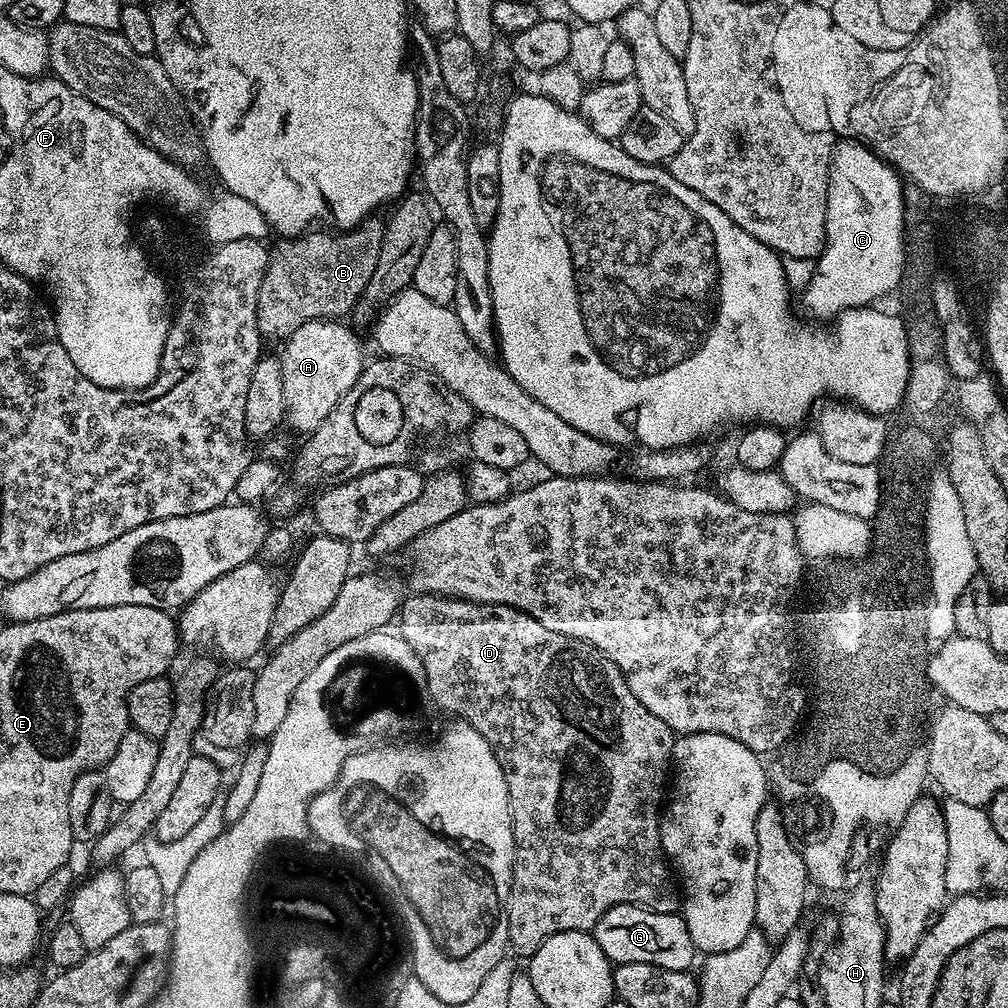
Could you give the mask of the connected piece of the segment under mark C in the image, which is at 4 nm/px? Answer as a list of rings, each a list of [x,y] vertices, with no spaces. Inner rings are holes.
[[[840,138],[832,145],[826,238],[816,261],[816,273],[802,289],[804,308],[816,322],[832,322],[848,308],[862,308],[900,287],[904,266],[905,181],[867,143]]]

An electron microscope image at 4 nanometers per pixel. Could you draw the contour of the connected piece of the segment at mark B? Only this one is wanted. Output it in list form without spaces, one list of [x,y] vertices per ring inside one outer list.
[[[373,214],[368,217],[368,219],[364,220],[360,223],[360,225],[357,228],[349,228],[347,230],[309,230],[304,233],[303,236],[293,236],[291,238],[280,238],[277,239],[275,242],[276,245],[271,245],[271,247],[268,248],[268,261],[266,262],[266,270],[262,274],[262,286],[258,286],[258,290],[256,291],[256,325],[258,326],[258,330],[260,331],[261,337],[265,341],[268,340],[277,340],[277,342],[283,342],[288,339],[288,336],[290,334],[294,334],[294,330],[298,330],[298,326],[302,326],[306,322],[314,322],[315,320],[336,320],[337,318],[344,318],[344,315],[347,314],[348,311],[351,310],[352,307],[356,304],[356,299],[359,301],[361,297],[363,297],[364,291],[366,290],[366,286],[370,282],[370,274],[374,274],[374,266],[378,262],[378,250],[382,246],[382,234],[384,233],[384,226],[385,221],[383,219],[379,220],[379,215]]]

